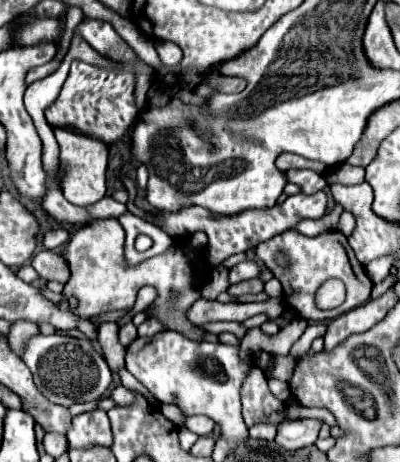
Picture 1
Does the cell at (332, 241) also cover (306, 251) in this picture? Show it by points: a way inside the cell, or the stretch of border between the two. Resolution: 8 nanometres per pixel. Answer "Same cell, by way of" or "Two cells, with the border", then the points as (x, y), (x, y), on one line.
Same cell, by way of (319, 249)

